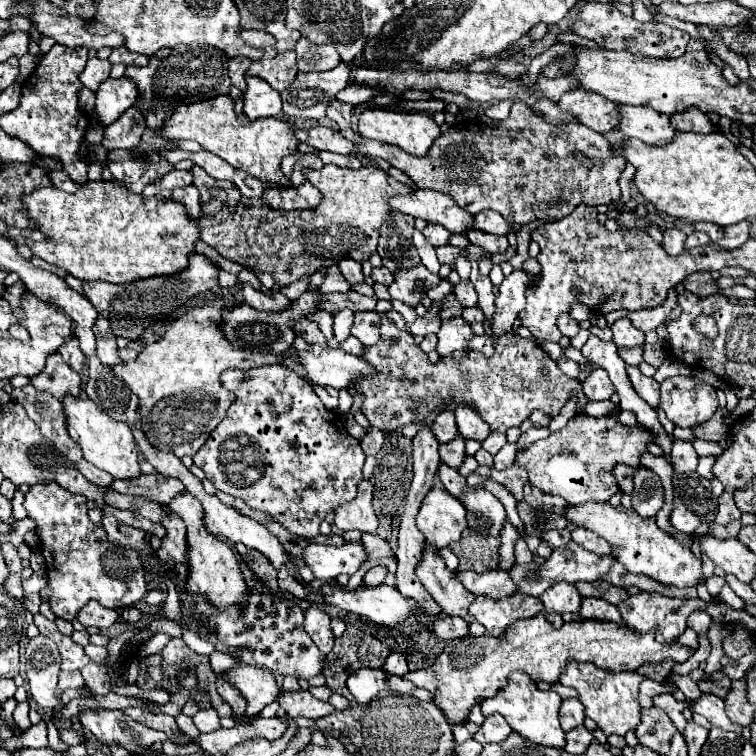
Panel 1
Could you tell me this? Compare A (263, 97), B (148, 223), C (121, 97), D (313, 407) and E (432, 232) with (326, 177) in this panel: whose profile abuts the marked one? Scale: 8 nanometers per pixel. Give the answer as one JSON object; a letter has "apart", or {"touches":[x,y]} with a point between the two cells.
{"A":"apart","B":{"touches":[198,229]},"C":"apart","D":"apart","E":"apart"}

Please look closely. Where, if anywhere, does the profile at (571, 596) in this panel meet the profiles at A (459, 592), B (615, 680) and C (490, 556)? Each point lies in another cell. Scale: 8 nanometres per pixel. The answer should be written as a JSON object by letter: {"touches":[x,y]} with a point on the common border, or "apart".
{"A":"apart","B":"apart","C":"apart"}

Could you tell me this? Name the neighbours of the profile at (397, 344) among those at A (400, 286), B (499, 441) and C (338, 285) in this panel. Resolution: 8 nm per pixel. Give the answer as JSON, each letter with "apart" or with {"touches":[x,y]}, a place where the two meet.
{"A":"apart","B":{"touches":[498,432]},"C":"apart"}

